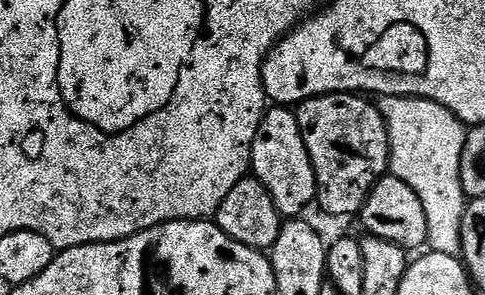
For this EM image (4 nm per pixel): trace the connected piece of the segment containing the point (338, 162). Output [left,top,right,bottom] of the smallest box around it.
[296,92,389,218]

